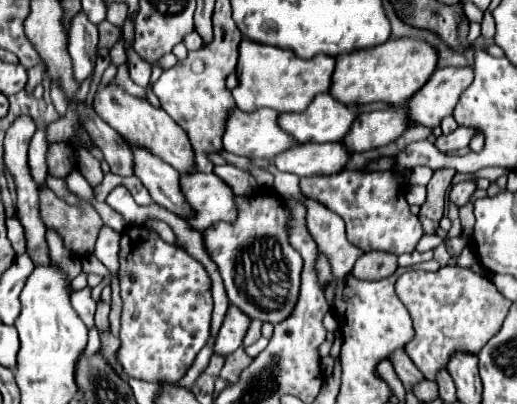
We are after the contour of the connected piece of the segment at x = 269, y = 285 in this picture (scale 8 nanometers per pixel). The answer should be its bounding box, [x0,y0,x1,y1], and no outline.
[204,189,298,325]

